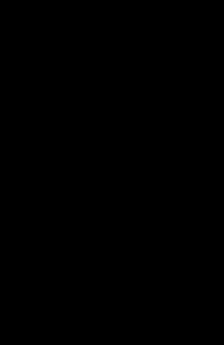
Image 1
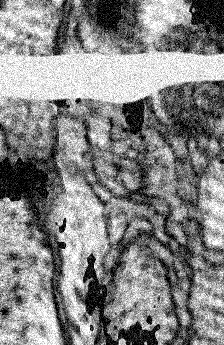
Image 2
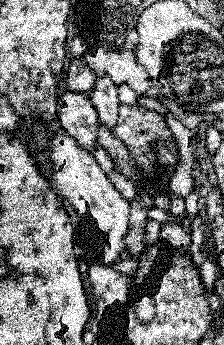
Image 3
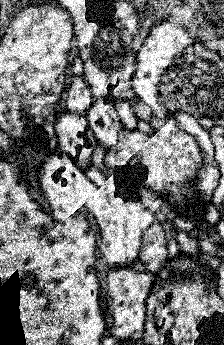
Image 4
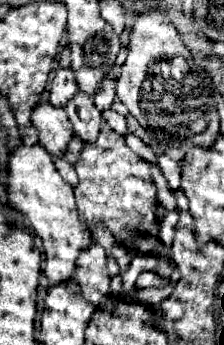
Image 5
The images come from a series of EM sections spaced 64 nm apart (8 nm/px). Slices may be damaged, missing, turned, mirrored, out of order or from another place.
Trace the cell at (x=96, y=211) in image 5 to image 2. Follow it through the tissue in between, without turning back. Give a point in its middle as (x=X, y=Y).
(x=120, y=146)

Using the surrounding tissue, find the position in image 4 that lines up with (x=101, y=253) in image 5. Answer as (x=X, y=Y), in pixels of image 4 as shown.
(x=156, y=227)

